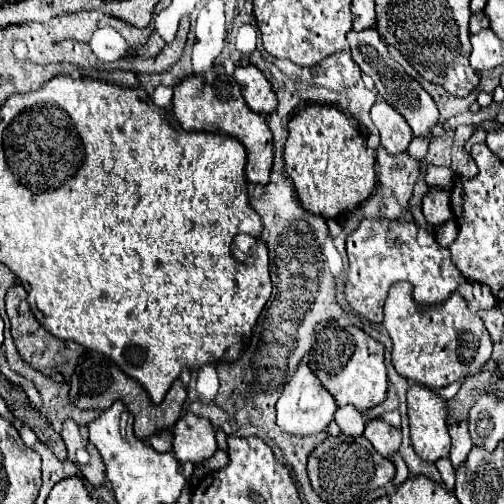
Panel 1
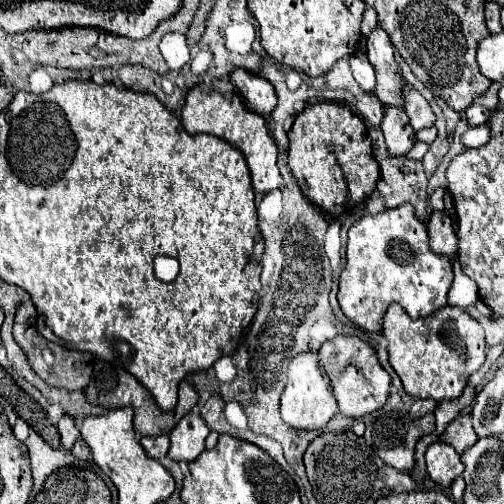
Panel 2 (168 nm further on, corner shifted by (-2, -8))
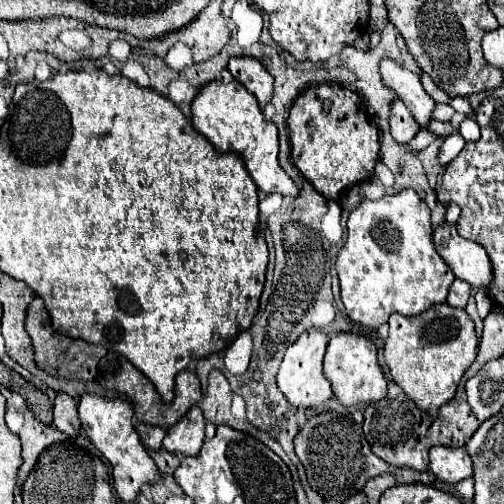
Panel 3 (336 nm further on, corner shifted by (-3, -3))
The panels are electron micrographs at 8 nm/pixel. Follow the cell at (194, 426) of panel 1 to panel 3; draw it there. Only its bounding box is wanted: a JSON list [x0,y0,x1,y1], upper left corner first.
[163,405,205,455]

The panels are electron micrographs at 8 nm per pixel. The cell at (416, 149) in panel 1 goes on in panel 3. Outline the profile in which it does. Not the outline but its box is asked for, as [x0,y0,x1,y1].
[409,129,437,151]

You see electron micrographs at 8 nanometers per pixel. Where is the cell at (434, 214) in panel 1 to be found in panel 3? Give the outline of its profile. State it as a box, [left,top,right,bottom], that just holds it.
[433,223,493,293]

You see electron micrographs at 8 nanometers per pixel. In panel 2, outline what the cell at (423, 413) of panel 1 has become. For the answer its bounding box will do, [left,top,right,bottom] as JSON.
[426,442,464,488]

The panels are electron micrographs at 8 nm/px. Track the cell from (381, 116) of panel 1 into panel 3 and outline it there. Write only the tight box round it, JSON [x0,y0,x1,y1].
[389,99,419,143]

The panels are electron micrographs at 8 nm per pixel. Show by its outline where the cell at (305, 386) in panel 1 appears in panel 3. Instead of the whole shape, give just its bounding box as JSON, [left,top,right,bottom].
[277,329,333,409]

